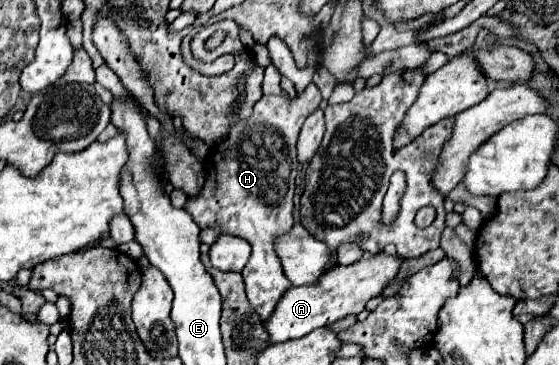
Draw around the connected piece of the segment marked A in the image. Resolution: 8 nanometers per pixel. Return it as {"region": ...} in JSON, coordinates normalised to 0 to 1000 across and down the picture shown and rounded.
{"region":[[[674,690],[664,707],[657,712],[646,707],[624,729],[614,729],[614,723],[596,729],[585,751],[578,751],[578,767],[571,767],[571,778],[521,784],[499,822],[485,877],[474,882],[474,904],[481,910],[485,942],[538,926],[556,904],[589,893],[624,860],[639,866],[642,855],[653,849],[653,833],[664,816],[682,811],[682,800],[707,767],[717,729],[721,729],[721,707],[714,696],[699,701],[689,690]]]}

